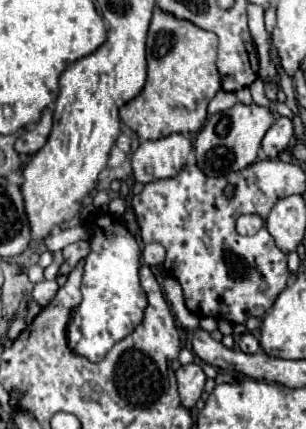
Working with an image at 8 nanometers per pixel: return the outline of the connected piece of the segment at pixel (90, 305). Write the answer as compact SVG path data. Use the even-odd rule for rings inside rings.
M96 214L90 232L90 252L84 258L82 272L82 302L72 310L66 328L68 346L74 354L86 356L90 362L100 362L110 348L134 332L146 310L146 294L140 286L140 256L142 250L136 238L128 232L122 218L112 214Z

